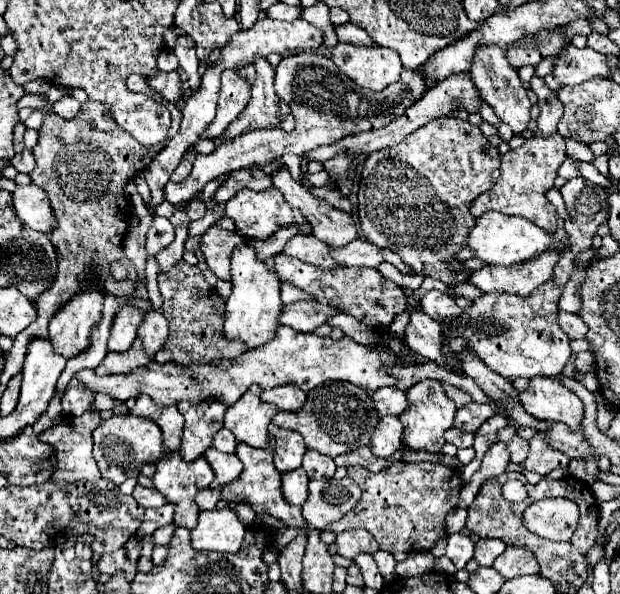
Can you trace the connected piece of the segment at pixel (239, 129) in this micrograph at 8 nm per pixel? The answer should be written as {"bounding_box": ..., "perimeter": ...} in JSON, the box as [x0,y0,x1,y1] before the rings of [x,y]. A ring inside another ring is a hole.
{"bounding_box":[218,54,280,140],"perimeter":[[[256,54],[254,58],[256,68],[256,82],[252,88],[252,100],[246,106],[244,114],[224,134],[220,134],[218,140],[234,140],[236,136],[250,132],[250,130],[262,130],[262,128],[280,128],[280,98],[274,92],[274,68],[266,60],[266,56]]]}

